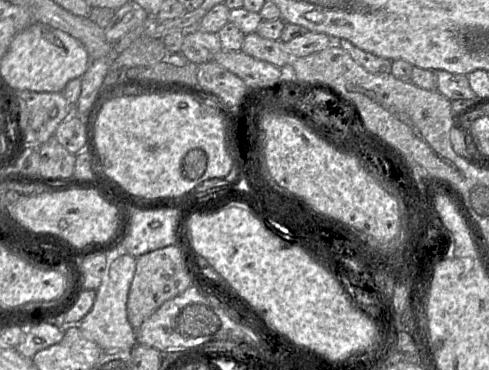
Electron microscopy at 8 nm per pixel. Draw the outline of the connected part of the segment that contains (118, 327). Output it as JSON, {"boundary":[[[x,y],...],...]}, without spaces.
{"boundary":[[[120,252],[103,276],[100,286],[96,290],[96,298],[91,310],[79,322],[83,336],[95,342],[104,352],[131,351],[137,344],[136,333],[127,318],[126,305],[134,273],[136,257]]]}

